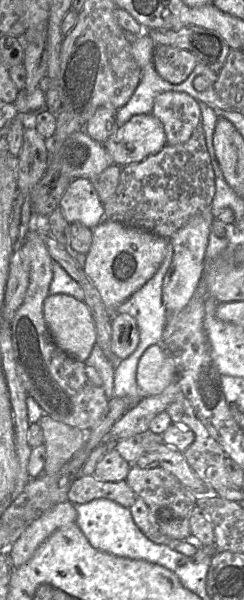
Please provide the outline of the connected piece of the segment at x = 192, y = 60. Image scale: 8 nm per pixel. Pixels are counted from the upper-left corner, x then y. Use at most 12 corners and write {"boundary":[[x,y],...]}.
{"boundary":[[158,45],[151,64],[172,84],[187,79],[197,57]]}

